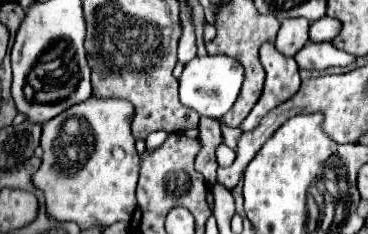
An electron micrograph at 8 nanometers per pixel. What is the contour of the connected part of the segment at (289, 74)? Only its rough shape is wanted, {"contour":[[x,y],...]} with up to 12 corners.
{"contour":[[265,42],[259,54],[267,72],[259,102],[243,120],[253,130],[269,110],[301,86],[295,58]]}

